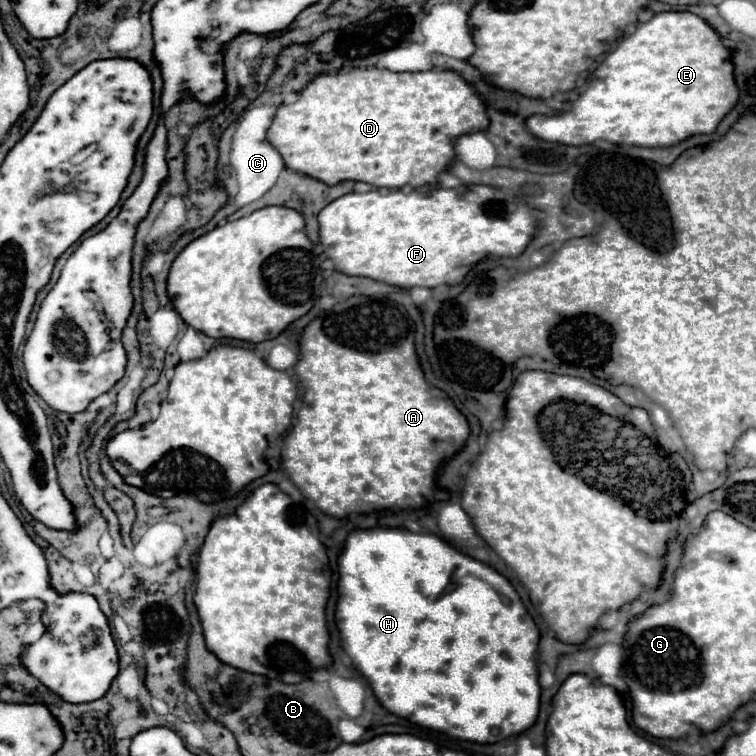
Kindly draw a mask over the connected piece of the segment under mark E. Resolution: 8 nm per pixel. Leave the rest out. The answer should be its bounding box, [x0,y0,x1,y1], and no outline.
[526,12,740,148]

